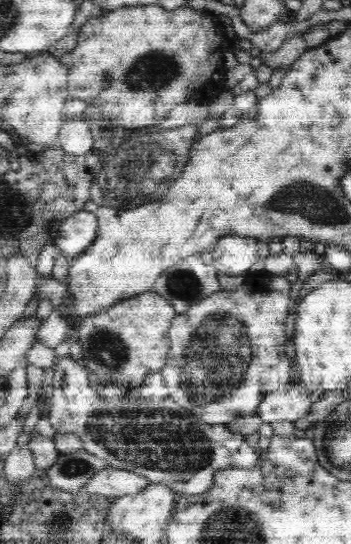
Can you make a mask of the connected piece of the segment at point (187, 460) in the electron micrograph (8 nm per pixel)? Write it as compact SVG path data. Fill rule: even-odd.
M76 354L66 355L56 361L52 404L48 421L56 434L72 434L82 442L82 448L96 457L105 459L113 469L128 471L147 477L152 484L162 484L177 498L198 495L210 487L214 471L228 468L251 468L257 463L256 448L248 446L244 436L229 430L227 424L210 425L200 419L178 415L178 403L162 399L162 403L147 401L120 401L113 404L98 401L88 380L88 371L76 362Z

